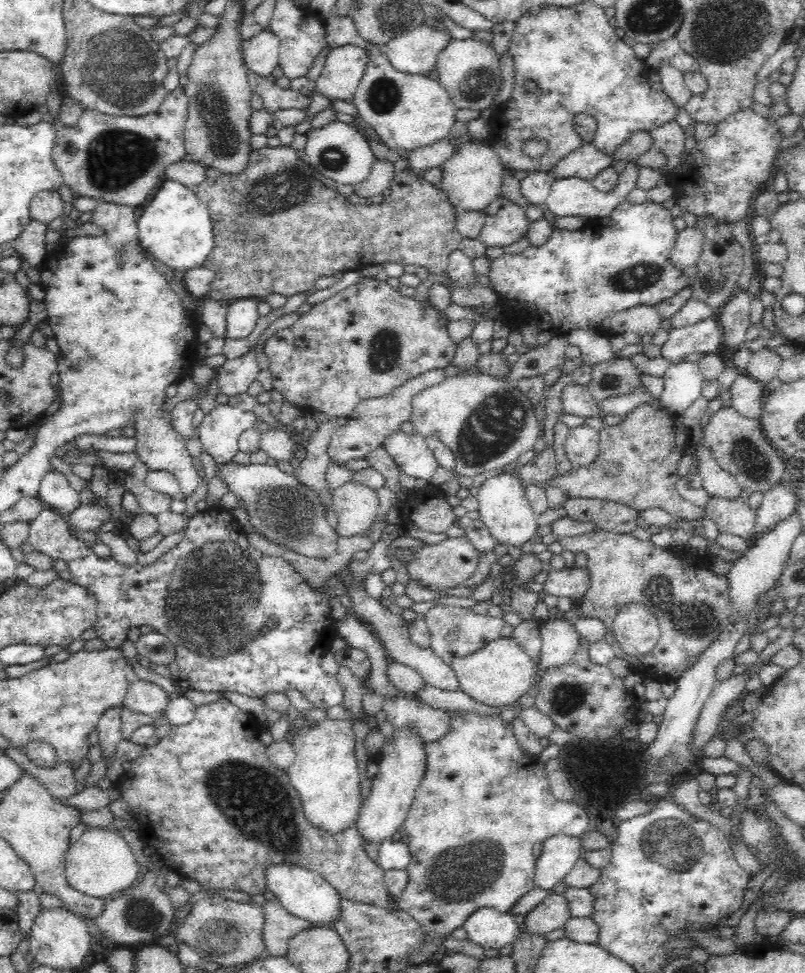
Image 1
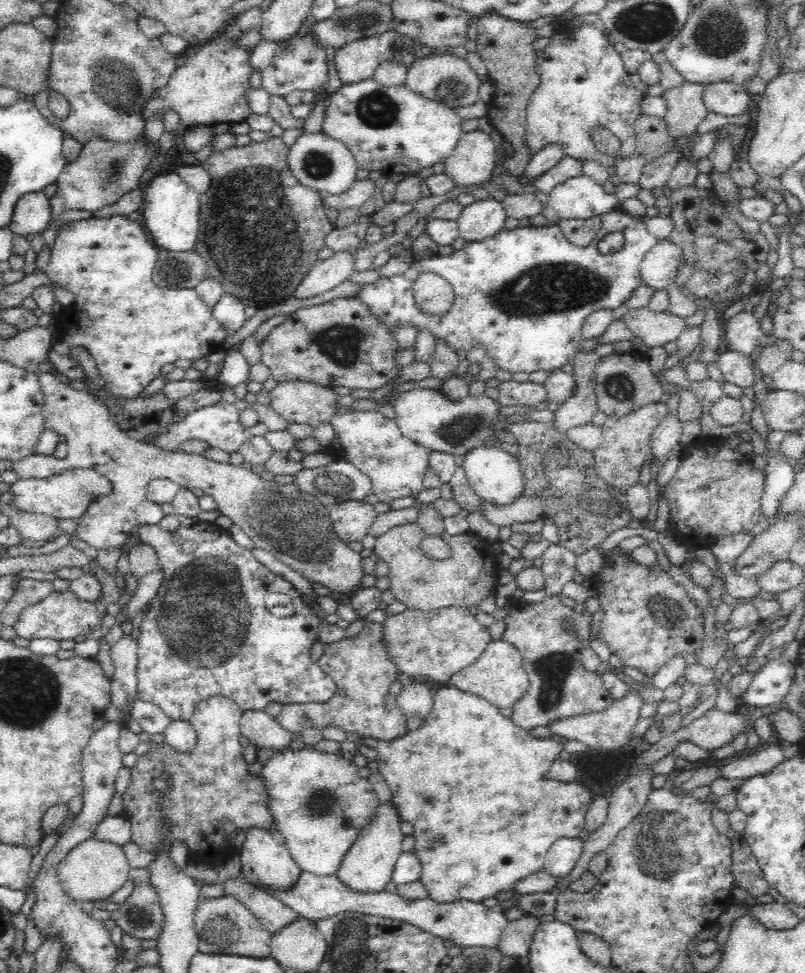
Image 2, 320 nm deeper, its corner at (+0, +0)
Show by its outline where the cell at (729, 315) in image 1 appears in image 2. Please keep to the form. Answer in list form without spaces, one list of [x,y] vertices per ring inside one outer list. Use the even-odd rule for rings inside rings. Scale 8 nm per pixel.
[[[744,310],[735,315],[729,315],[725,326],[728,348],[746,357],[755,350],[759,339],[763,336],[758,318]]]

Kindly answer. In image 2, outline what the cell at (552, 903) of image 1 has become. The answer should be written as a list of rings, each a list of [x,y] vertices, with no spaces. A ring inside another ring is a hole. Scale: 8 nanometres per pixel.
[[[525,916],[510,921],[495,948],[503,957],[526,957],[534,928],[538,926],[538,922],[540,920]]]

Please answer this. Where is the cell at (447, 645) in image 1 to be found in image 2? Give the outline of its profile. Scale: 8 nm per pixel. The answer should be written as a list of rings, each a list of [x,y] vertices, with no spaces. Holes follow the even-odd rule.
[[[446,608],[436,612],[421,612],[420,610],[406,609],[400,614],[387,616],[387,620],[381,623],[383,629],[382,643],[388,653],[388,660],[396,663],[398,674],[406,677],[428,676],[432,682],[448,683],[453,674],[464,670],[473,662],[476,662],[482,651],[492,641],[490,634],[478,622],[474,614],[470,614],[468,608]]]

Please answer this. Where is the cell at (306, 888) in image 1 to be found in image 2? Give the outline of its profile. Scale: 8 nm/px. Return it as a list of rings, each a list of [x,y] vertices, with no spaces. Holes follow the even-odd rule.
[[[257,826],[250,827],[245,831],[246,840],[242,843],[241,848],[235,850],[240,857],[240,874],[251,885],[261,884],[261,886],[267,886],[267,888],[281,888],[282,890],[287,888],[290,890],[290,886],[294,886],[294,882],[298,880],[298,874],[301,872],[290,851],[273,832]]]

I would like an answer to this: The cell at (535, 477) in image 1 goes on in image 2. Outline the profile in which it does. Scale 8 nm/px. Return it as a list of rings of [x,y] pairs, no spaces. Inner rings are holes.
[[[514,418],[507,427],[518,446],[523,486],[520,496],[542,498],[540,518],[546,517],[558,527],[559,546],[581,554],[602,545],[608,534],[634,519],[624,493],[598,474],[593,451],[578,446],[552,424]]]

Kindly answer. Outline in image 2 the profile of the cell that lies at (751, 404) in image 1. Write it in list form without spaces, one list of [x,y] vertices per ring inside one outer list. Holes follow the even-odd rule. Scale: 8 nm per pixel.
[[[728,348],[717,356],[714,364],[720,369],[724,382],[732,382],[741,389],[754,386],[754,369],[744,354]]]

